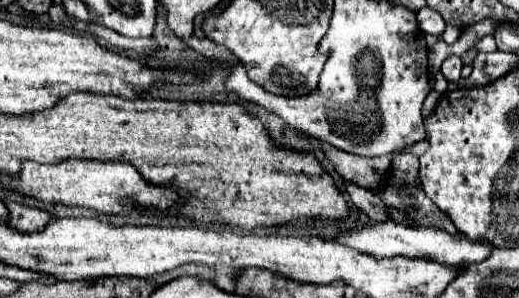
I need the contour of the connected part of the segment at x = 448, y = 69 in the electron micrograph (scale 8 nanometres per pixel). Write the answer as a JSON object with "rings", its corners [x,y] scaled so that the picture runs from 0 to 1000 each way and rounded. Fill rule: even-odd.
{"rings":[[[865,188],[865,195],[854,208],[854,221],[850,221],[850,248],[854,248],[865,275],[881,275],[881,268],[888,262],[888,221],[892,221],[892,208],[888,208],[884,188]]]}

